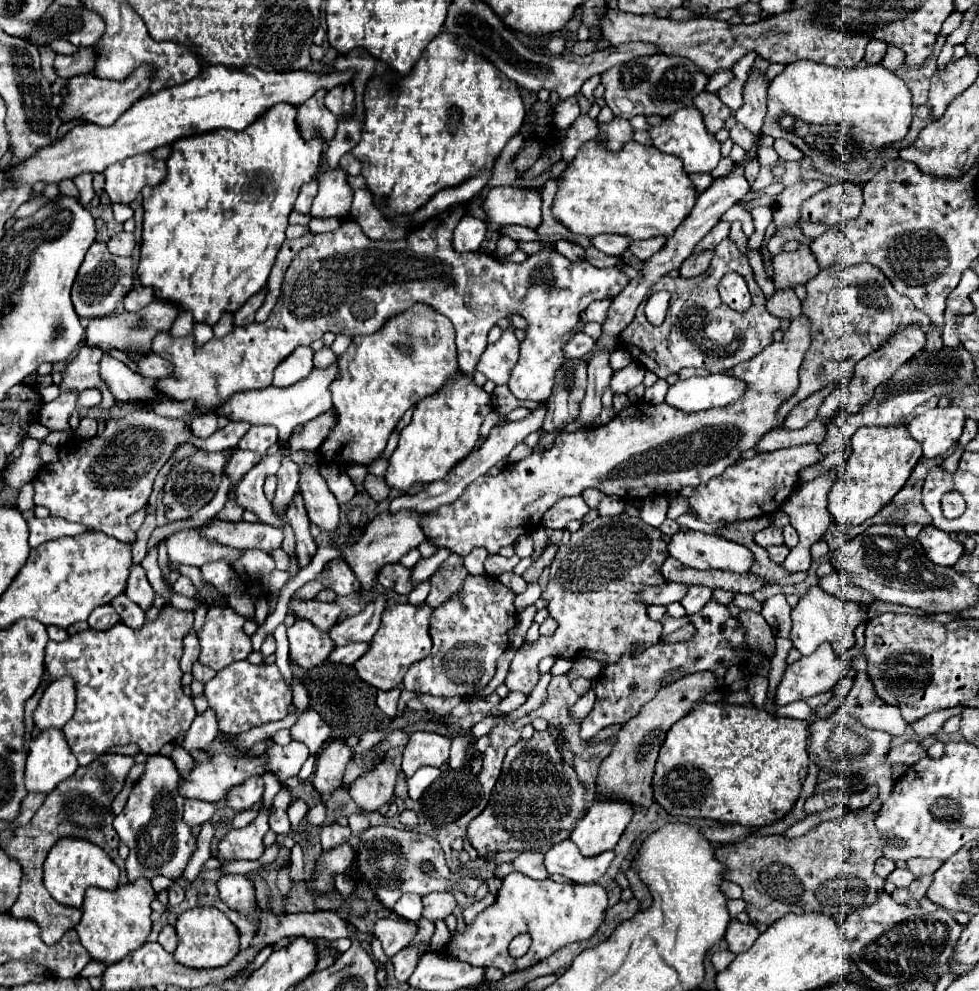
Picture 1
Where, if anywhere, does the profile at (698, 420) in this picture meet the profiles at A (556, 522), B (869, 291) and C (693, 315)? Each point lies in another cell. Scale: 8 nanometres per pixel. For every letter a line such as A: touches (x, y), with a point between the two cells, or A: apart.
A: touches (554, 504)
B: touches (805, 353)
C: touches (752, 357)

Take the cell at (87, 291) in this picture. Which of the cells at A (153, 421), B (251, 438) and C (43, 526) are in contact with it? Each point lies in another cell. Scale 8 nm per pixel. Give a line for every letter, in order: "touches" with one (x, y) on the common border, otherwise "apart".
A: apart
B: apart
C: apart

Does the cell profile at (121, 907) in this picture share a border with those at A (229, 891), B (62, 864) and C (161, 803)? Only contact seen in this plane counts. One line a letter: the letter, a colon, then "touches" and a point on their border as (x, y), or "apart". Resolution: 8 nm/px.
A: apart
B: touches (98, 888)
C: touches (139, 878)

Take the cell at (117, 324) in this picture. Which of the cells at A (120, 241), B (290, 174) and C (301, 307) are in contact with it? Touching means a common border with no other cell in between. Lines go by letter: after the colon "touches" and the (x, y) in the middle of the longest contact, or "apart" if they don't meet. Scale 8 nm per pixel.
A: apart
B: touches (169, 301)
C: touches (154, 338)

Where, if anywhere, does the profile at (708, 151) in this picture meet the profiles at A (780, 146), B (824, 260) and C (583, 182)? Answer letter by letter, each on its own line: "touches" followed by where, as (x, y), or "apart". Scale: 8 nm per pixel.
A: apart
B: apart
C: touches (674, 156)

